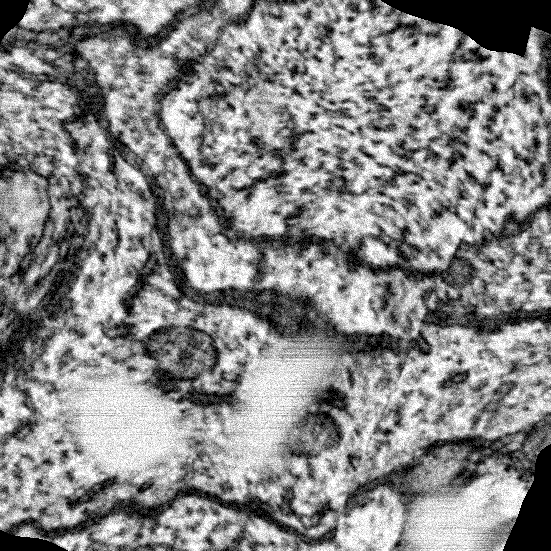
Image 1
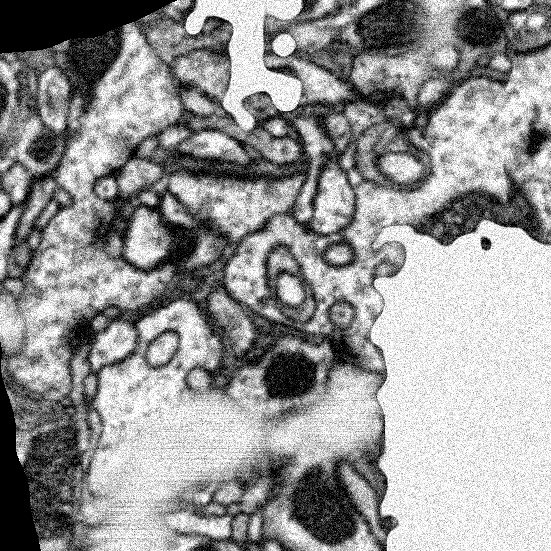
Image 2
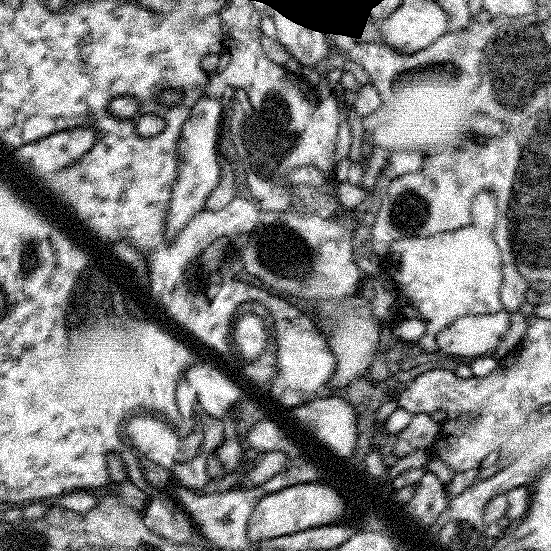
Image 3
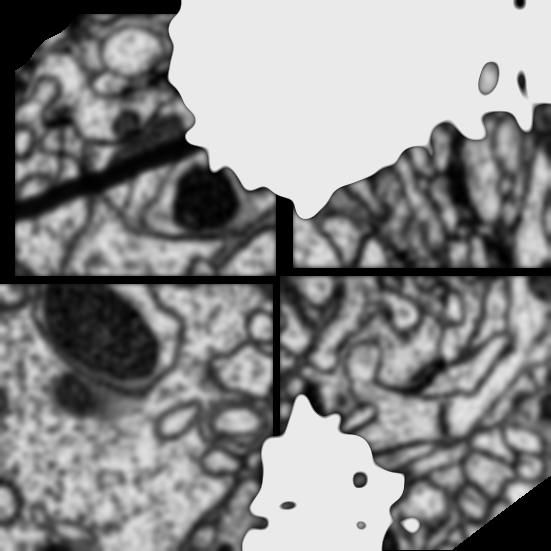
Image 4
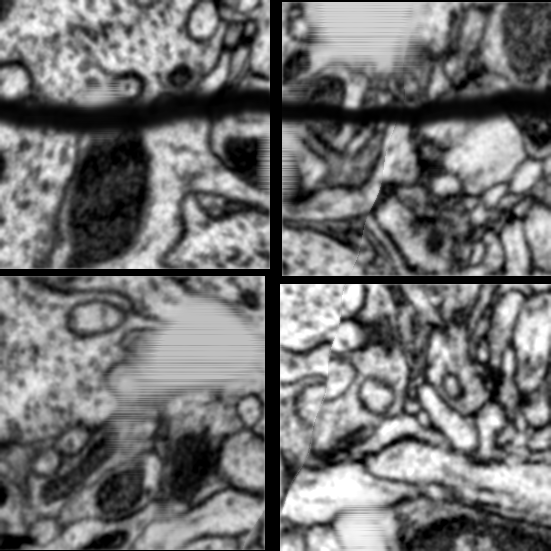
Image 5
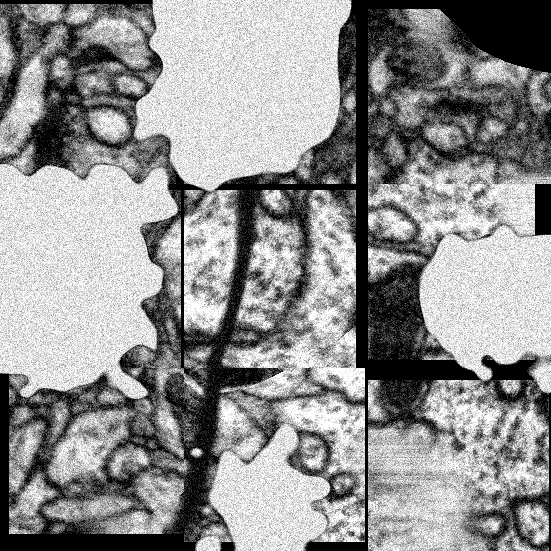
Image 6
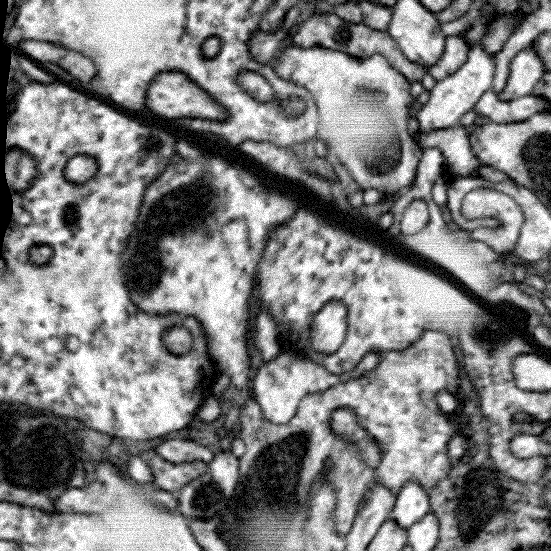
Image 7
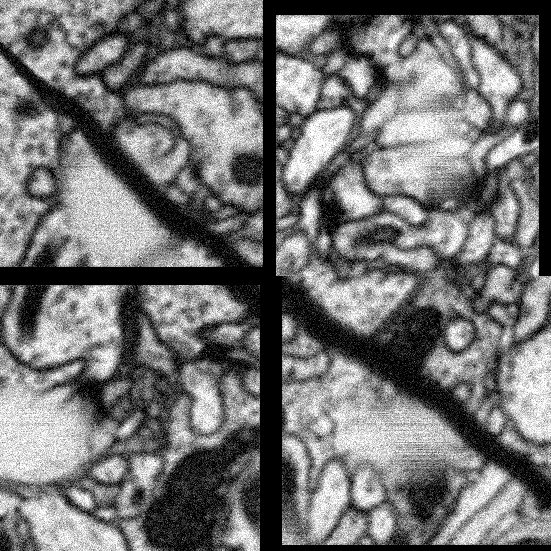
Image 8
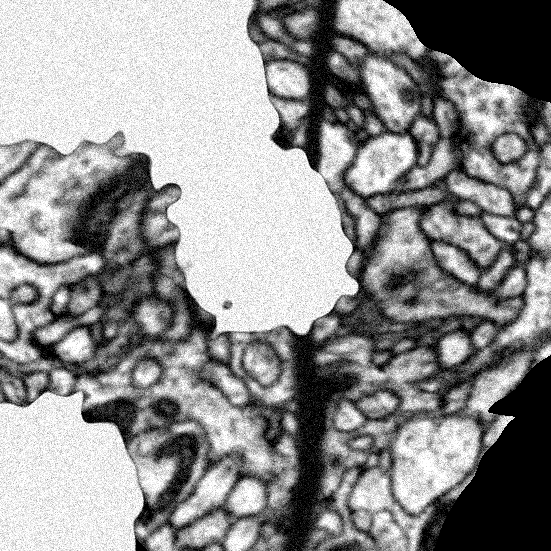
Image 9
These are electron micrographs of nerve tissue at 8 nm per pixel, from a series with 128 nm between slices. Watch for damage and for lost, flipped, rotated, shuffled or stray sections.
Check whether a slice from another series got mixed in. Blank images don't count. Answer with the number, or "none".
1

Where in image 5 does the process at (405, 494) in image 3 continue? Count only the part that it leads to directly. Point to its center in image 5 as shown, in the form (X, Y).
(487, 292)

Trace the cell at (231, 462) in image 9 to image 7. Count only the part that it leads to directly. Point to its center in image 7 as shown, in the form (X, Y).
(379, 505)

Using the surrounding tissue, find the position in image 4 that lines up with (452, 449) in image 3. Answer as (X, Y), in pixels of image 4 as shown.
(472, 208)

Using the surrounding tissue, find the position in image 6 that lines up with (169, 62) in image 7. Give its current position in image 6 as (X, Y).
(376, 506)

